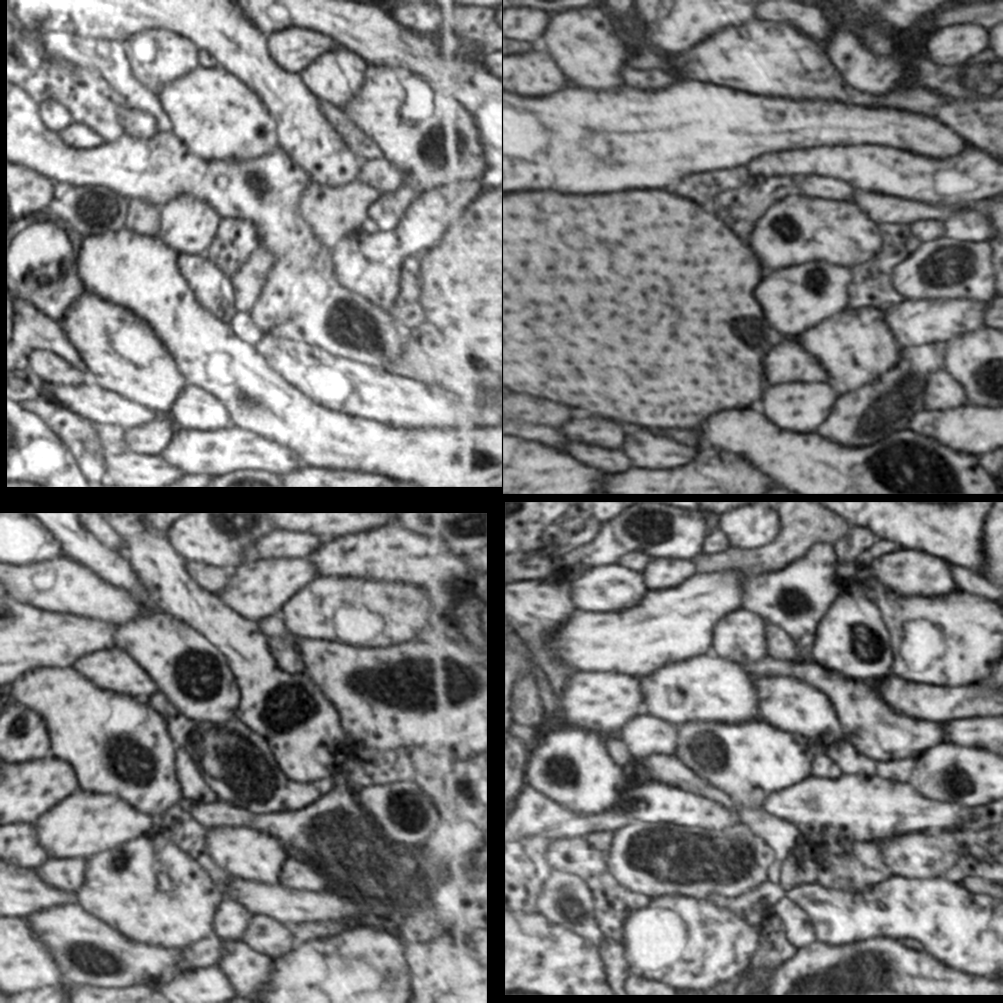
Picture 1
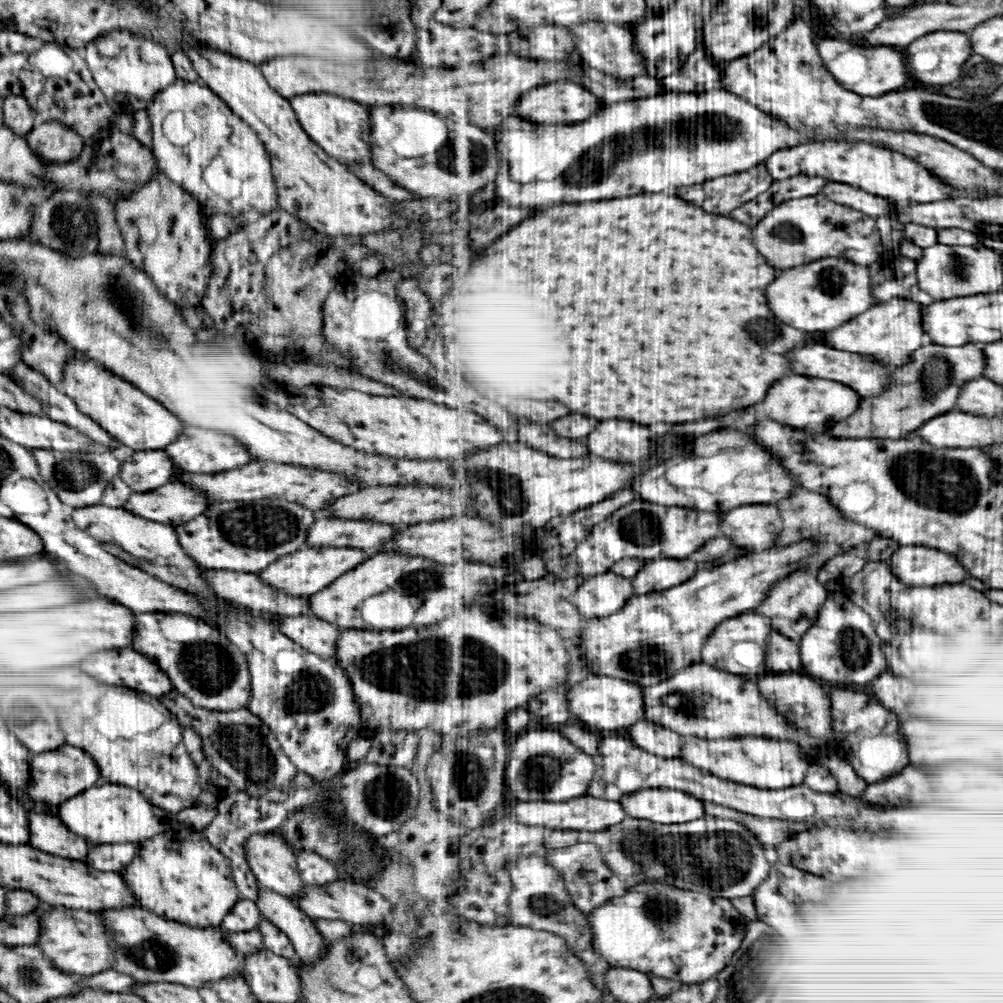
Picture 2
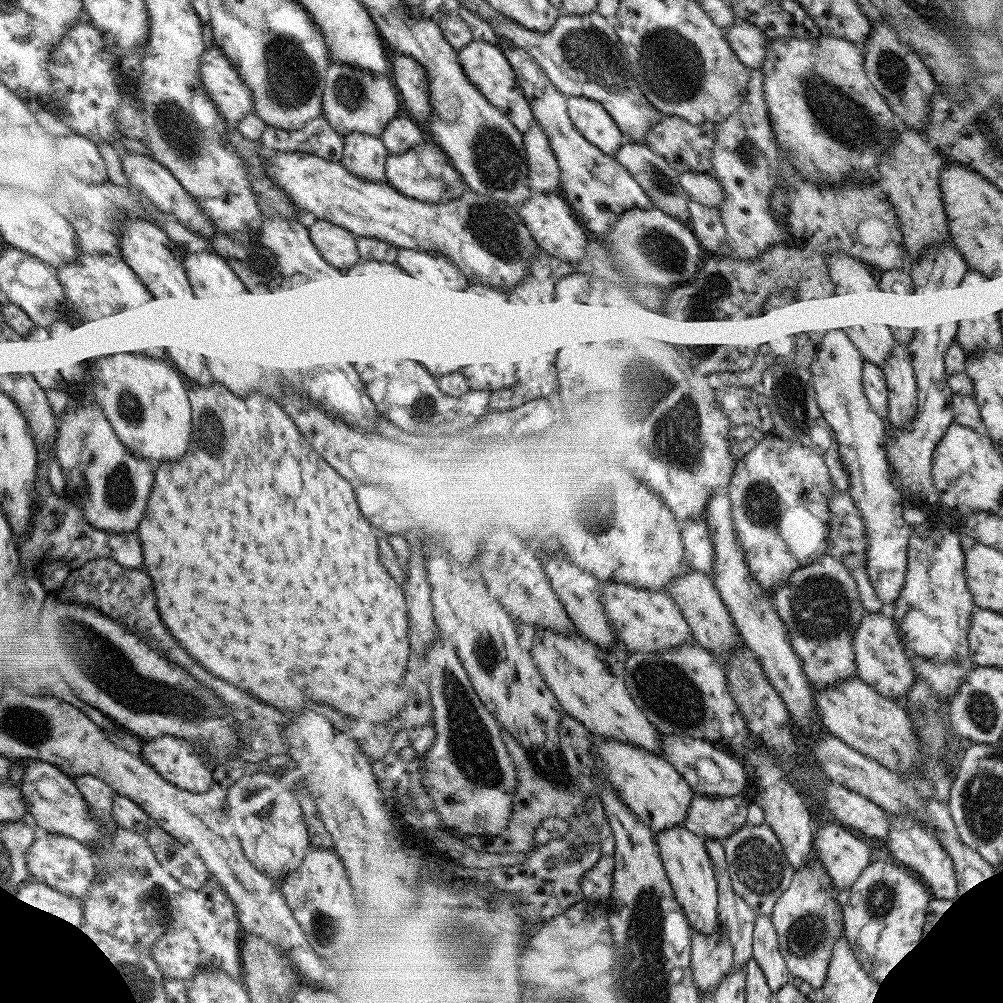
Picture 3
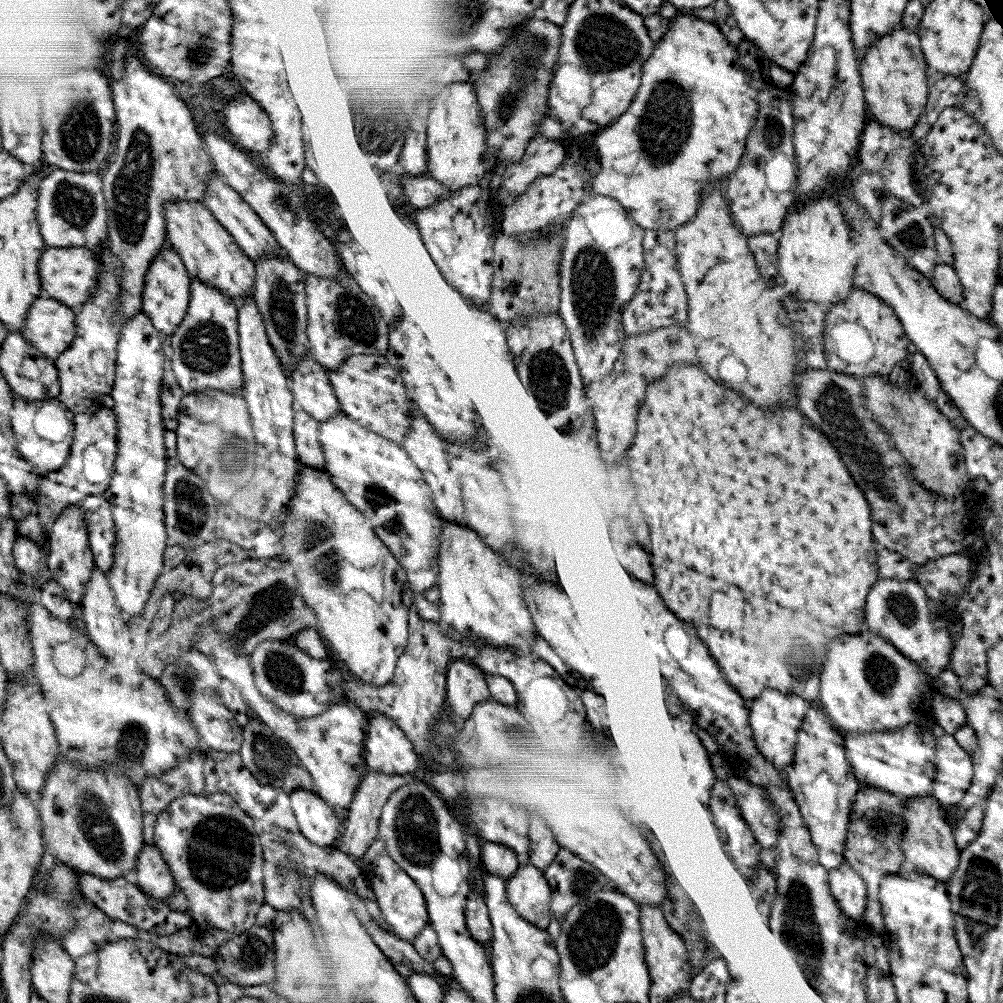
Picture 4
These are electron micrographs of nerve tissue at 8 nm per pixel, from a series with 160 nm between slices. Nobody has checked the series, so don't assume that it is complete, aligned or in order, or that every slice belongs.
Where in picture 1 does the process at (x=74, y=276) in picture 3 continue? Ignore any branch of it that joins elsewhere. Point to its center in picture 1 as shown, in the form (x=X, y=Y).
(x=856, y=346)

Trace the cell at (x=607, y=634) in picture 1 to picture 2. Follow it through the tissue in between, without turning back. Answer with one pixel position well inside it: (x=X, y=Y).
(x=651, y=638)

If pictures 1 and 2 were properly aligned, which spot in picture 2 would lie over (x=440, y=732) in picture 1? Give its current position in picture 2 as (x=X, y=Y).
(x=448, y=718)

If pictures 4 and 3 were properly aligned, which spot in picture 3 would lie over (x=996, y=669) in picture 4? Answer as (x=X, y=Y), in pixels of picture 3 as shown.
(x=12, y=440)

